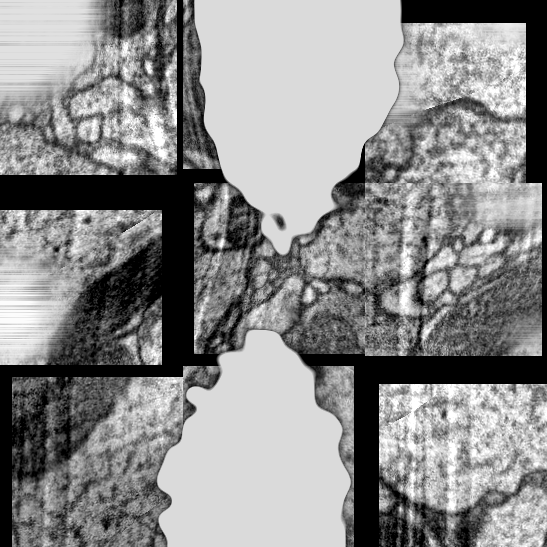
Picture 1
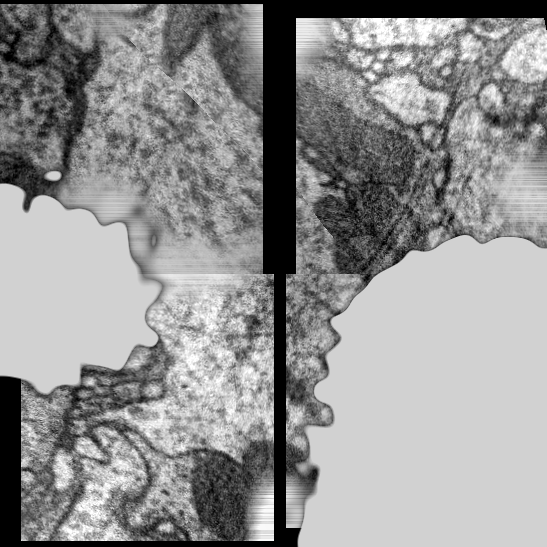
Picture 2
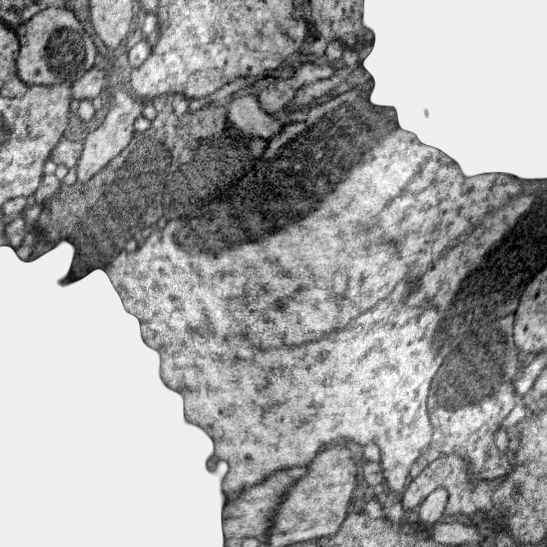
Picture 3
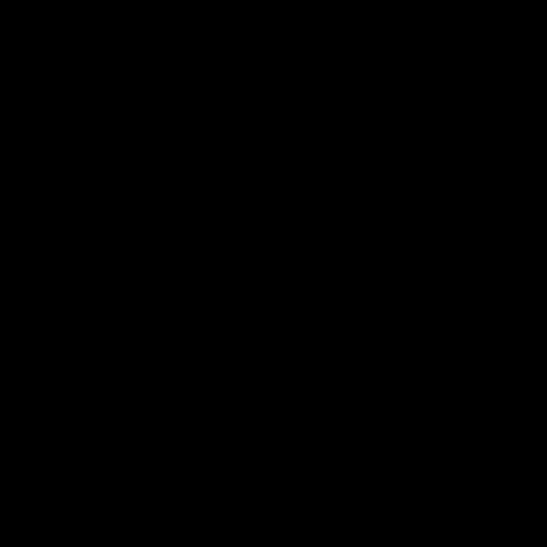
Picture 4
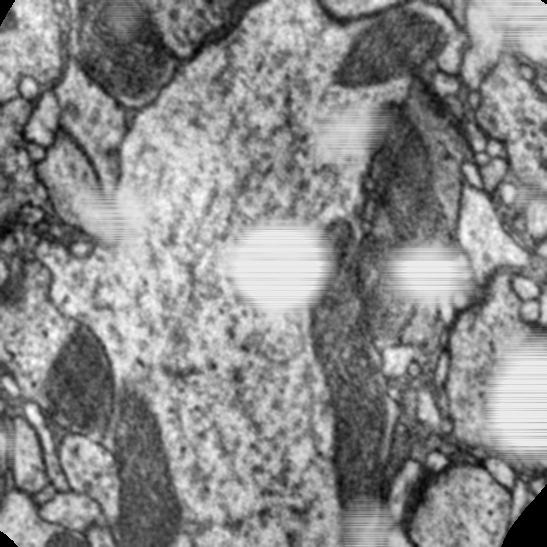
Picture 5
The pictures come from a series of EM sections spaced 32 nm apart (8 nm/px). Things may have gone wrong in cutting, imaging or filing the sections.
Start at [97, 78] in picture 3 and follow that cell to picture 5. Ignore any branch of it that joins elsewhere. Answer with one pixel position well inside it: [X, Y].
[542, 211]

